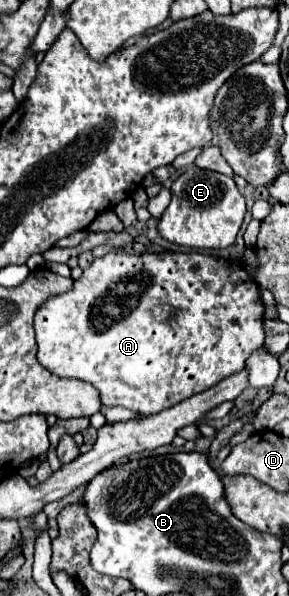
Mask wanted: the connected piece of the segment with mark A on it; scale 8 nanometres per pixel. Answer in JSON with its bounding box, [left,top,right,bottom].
[34,252,264,416]

